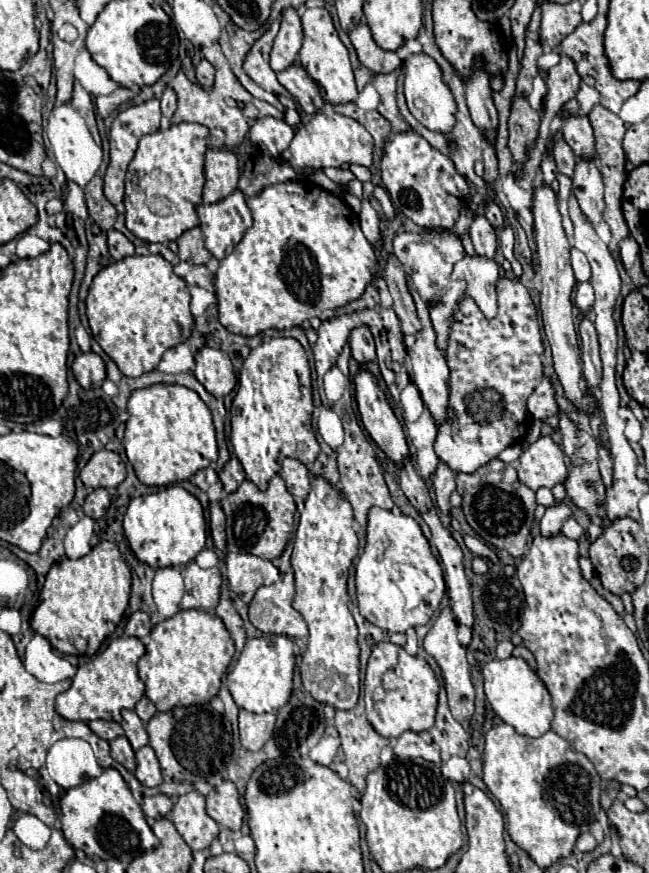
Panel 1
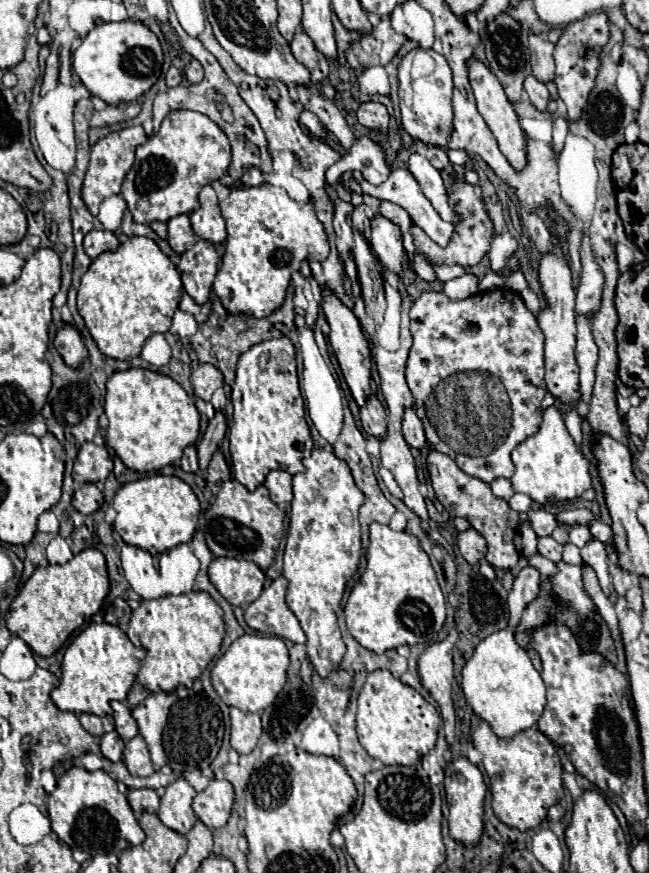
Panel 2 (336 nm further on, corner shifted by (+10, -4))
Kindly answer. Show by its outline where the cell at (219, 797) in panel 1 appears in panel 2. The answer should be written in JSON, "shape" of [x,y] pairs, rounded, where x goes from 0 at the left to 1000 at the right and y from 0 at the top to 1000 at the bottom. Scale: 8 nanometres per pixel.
{"shape":[[[327,891],[320,903],[302,910],[296,926],[320,948],[342,948],[351,942],[354,928],[361,919],[361,903],[351,893]]]}

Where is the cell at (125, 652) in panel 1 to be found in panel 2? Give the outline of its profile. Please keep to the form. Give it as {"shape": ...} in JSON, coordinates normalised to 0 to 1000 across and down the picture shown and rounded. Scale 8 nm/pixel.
{"shape":[[[139,715],[129,719],[114,735],[102,742],[96,758],[96,777],[89,788],[80,790],[80,804],[99,813],[120,818],[148,818],[173,820],[173,802],[194,802],[197,790],[203,788],[210,772],[216,767],[216,756],[222,745],[210,742],[188,719],[169,715]]]}

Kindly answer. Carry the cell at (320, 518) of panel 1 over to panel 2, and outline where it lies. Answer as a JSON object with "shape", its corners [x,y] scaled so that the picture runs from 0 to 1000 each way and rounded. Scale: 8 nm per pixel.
{"shape":[[[481,515],[478,525],[468,525],[465,532],[468,532],[468,541],[453,545],[453,573],[450,573],[444,619],[438,630],[438,662],[444,664],[441,692],[459,708],[475,731],[471,747],[484,770],[502,779],[518,767],[518,761],[533,747],[530,733],[524,729],[521,710],[518,710],[518,696],[524,696],[533,664],[549,655],[552,641],[555,641],[558,623],[555,623],[552,582],[561,575],[561,566],[549,559],[536,532],[518,525],[512,515]]]}

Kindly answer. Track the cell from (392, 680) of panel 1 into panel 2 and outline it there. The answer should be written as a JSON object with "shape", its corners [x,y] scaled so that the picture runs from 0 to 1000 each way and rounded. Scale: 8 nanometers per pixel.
{"shape":[[[598,767],[573,770],[555,795],[549,816],[549,838],[561,859],[601,877],[632,877],[669,857],[678,832],[675,813],[638,788],[619,784]]]}

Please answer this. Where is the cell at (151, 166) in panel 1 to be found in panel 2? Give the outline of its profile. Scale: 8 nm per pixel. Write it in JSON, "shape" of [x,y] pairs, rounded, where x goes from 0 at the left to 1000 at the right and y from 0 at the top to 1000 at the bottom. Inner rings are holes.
{"shape":[[[268,126],[253,135],[247,149],[210,170],[210,186],[188,208],[188,227],[194,229],[197,241],[210,257],[259,254],[268,247],[296,245],[299,241],[305,241],[308,238],[305,220],[317,211],[336,206],[348,197],[351,188],[354,188],[354,163],[348,153],[320,133],[308,128]],[[216,231],[225,231],[228,238],[216,238]]]}

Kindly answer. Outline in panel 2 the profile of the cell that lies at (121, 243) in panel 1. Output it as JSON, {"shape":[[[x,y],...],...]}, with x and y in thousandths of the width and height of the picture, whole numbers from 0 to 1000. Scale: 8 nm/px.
{"shape":[[[142,263],[129,273],[129,286],[142,298],[160,289],[179,286],[182,282],[185,282],[185,277],[182,277],[179,268],[166,266],[166,263]]]}

